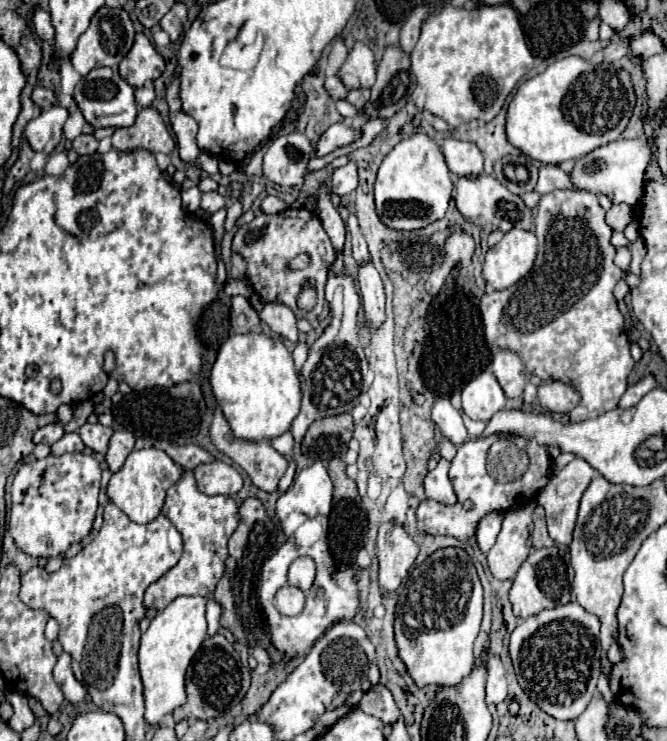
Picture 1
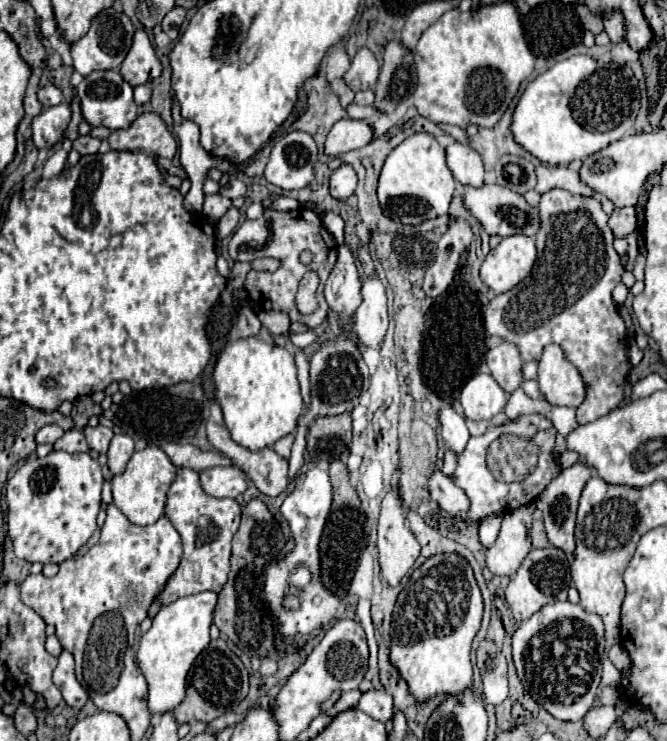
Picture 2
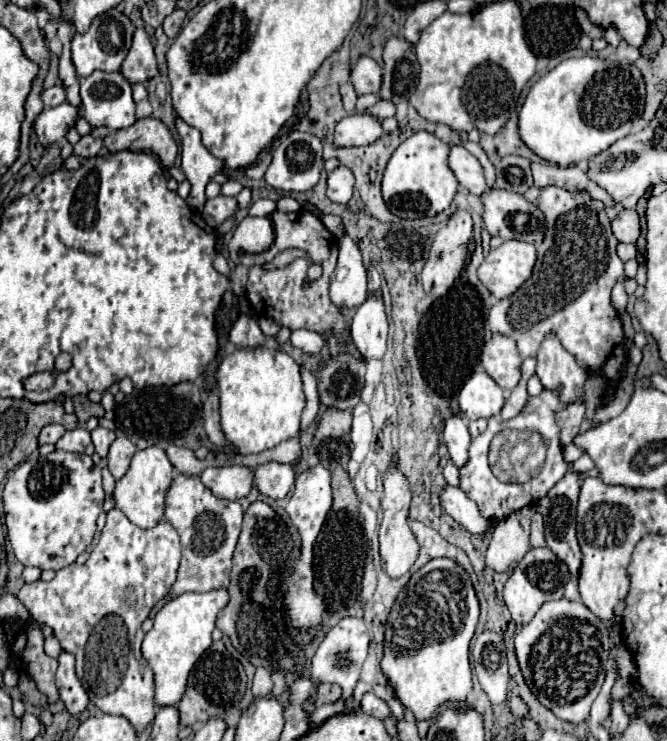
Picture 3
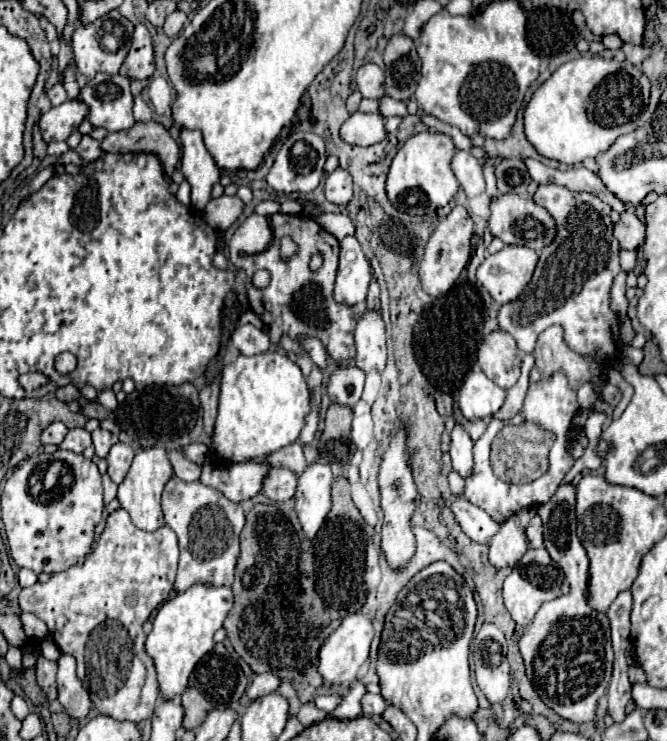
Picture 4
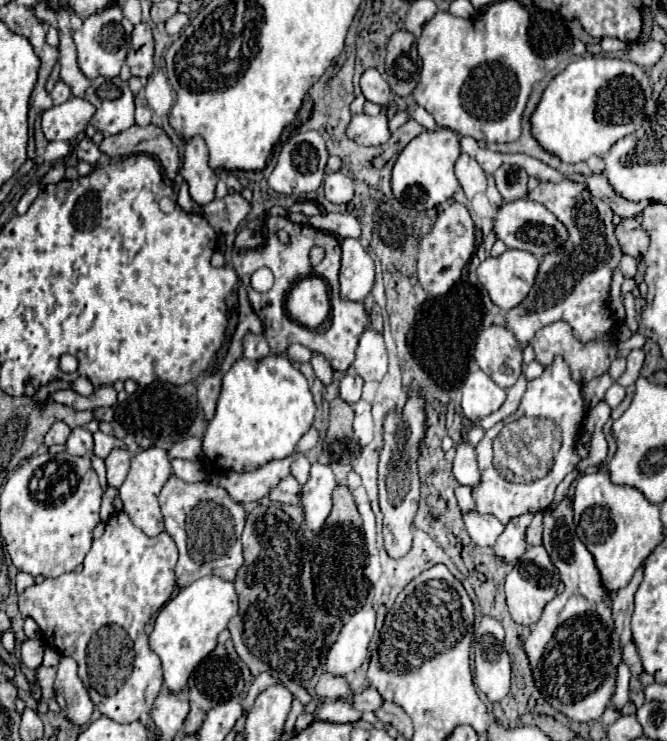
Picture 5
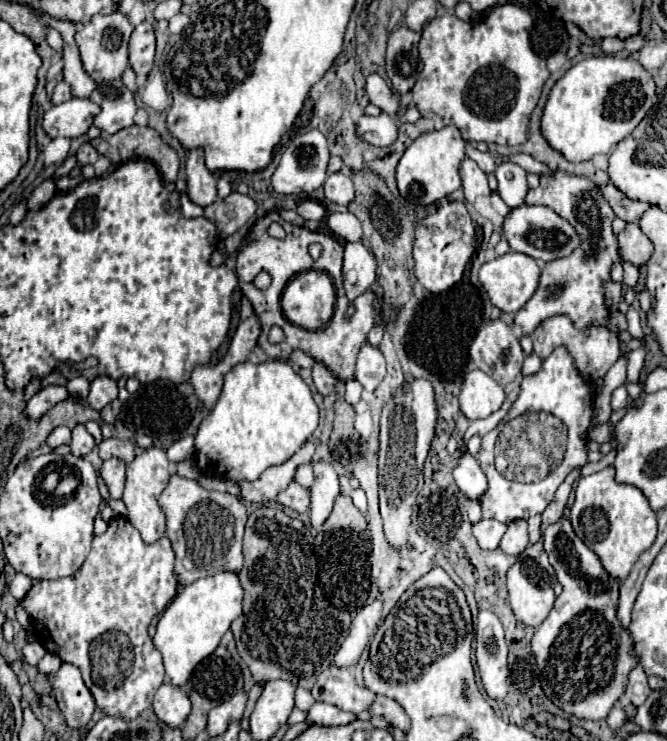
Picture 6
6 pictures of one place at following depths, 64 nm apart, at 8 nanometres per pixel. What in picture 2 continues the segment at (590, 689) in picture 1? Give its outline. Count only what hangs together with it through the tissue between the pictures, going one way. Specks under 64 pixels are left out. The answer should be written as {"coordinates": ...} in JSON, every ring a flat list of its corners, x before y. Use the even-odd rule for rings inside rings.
{"coordinates":[[568,600,544,606,530,620,522,622,512,634,512,656,522,686,546,712,550,712,558,720,580,722,584,714,590,710,602,676,602,662,600,662,602,652,604,652,604,626,600,616,588,614,580,604,572,604]]}

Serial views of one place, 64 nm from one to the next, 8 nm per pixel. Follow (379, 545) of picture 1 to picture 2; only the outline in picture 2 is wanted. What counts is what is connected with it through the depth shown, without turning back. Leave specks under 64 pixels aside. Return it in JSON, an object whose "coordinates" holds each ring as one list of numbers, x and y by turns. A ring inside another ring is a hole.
{"coordinates":[[390,490,388,496,382,500,382,512,378,520,378,560,380,560,380,574,388,586,398,586,406,572,414,566,416,558,420,556,420,544,414,534,408,530,404,522,404,506,398,498,396,490]]}

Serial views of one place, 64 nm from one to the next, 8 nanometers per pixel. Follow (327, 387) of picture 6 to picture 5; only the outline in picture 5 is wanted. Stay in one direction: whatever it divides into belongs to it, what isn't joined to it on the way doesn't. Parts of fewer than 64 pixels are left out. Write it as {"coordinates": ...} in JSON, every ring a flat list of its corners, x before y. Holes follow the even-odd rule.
{"coordinates":[[312,352,310,364,314,366,314,374,316,374,324,384,330,384,330,382,332,382,332,368,330,368,330,364,326,362,326,358,324,358,322,354]]}

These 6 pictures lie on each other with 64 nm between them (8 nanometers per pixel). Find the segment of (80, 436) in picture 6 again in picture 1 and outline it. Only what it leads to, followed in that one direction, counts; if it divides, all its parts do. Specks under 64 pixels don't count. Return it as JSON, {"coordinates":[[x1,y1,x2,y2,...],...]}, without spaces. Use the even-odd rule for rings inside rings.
{"coordinates":[[72,432,72,434,64,434,50,450,52,456,60,456,60,454,66,454,66,452,82,452,84,450,84,442,82,438,78,436,78,432]]}

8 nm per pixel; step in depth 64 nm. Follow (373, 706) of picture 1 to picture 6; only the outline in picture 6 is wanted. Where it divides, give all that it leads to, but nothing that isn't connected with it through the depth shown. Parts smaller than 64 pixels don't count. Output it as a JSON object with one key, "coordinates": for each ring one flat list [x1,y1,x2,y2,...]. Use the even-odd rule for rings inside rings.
{"coordinates":[[336,666,326,668,318,676,312,688,312,696,318,702,328,702,354,714,368,710,376,700,374,692,356,684,348,668,336,668]]}

